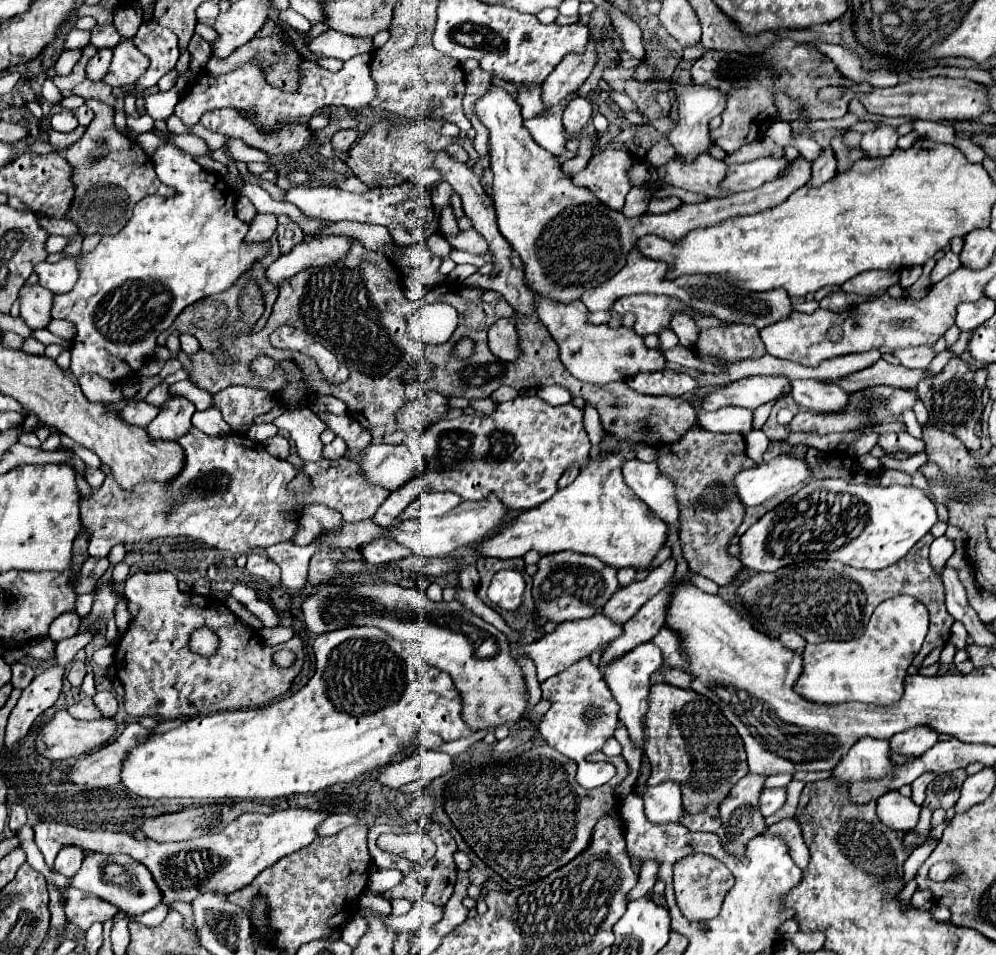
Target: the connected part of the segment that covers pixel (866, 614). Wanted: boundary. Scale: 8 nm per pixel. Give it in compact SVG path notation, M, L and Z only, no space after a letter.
M929 532L919 540L919 544L911 548L911 552L907 552L903 560L899 560L899 564L893 564L891 568L883 568L879 572L855 570L847 564L839 564L833 560L801 562L771 574L755 574L743 586L739 586L737 594L743 598L749 616L753 620L757 616L757 624L765 634L771 632L769 636L779 636L781 632L793 630L801 634L807 642L859 638L865 632L873 610L883 600L893 598L897 594L915 596L929 610L929 634L913 662L915 668L921 668L923 658L933 648L947 644L953 624L953 618L945 610L945 592L941 576L935 574L929 564L931 542L933 534Z

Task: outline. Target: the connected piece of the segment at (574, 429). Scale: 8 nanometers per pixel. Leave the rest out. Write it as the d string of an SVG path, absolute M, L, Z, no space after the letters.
M517 396L499 404L489 416L463 414L461 432L449 426L445 422L445 448L433 448L425 460L425 472L389 494L373 516L375 524L385 528L397 526L399 512L419 494L429 492L429 484L437 484L437 490L443 492L455 492L463 500L479 502L495 494L509 510L529 510L557 492L557 480L569 464L579 462L583 466L589 460L591 442L583 428L583 410L571 402L549 406L539 396Z

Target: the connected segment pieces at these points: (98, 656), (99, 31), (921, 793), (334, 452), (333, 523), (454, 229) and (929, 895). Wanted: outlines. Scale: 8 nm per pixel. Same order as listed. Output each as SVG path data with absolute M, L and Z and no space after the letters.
M104 646L95 651L93 661L100 666L109 666L114 663L115 648L113 646Z
M113 24L96 25L92 28L90 43L97 49L115 48L120 40L121 37Z
M927 772L927 774L919 776L919 778L911 784L911 800L913 800L917 806L923 804L923 800L925 800L925 788L927 788L927 784L929 784L933 778L935 778L935 776L933 776L931 772Z
M335 440L335 442L331 442L331 444L327 444L323 448L323 458L327 458L327 460L339 460L339 458L343 458L345 450L347 450L345 442L343 440Z
M309 504L303 508L303 516L299 516L299 532L295 532L293 542L297 546L307 546L315 540L315 536L331 534L331 530L341 526L341 522L339 512L333 512L323 504Z
M445 208L445 210L443 210L443 218L441 218L441 230L443 230L445 234L451 234L453 236L459 233L459 227L451 208Z
M917 888L917 892L913 894L913 898L911 898L911 904L915 904L917 908L923 908L923 910L929 910L931 906L933 906L933 892L931 890L919 890Z

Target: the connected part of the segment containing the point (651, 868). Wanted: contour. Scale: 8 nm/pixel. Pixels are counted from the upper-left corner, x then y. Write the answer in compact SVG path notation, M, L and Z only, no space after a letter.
M647 860L647 862L641 866L637 886L627 894L627 902L637 900L637 898L643 898L643 896L649 894L649 890L653 888L653 884L655 884L655 880L657 880L657 868L659 868L659 862L657 862L657 860Z

